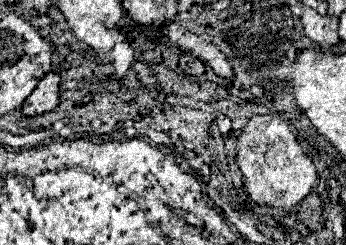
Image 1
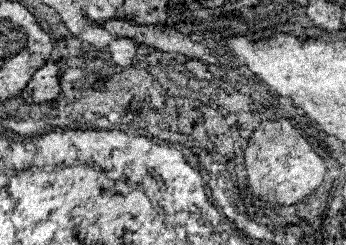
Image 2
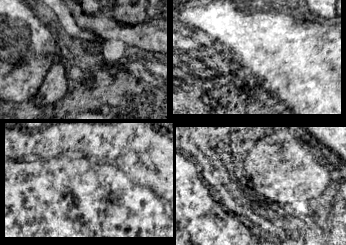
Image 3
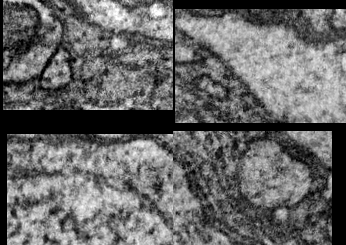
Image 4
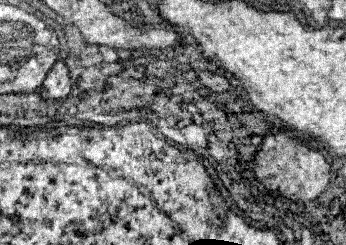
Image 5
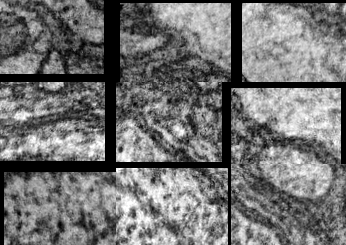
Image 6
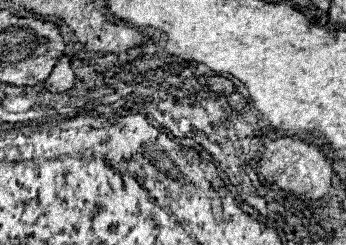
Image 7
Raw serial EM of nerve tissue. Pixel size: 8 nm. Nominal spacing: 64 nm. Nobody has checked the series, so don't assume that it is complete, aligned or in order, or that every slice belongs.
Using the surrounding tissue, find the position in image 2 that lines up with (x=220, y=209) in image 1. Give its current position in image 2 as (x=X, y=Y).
(x=218, y=207)

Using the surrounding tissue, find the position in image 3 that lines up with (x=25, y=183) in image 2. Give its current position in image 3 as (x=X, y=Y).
(x=27, y=170)

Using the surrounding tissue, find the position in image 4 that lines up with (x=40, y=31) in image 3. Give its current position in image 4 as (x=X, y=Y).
(x=48, y=21)

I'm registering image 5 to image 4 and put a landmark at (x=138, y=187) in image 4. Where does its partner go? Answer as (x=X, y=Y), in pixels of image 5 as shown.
(x=131, y=174)

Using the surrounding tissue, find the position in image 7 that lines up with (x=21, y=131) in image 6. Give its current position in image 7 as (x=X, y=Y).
(x=37, y=134)

